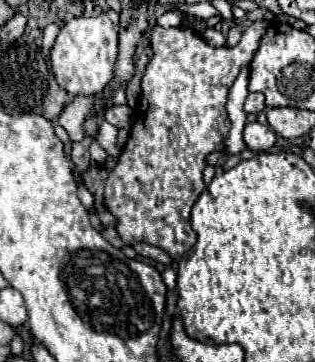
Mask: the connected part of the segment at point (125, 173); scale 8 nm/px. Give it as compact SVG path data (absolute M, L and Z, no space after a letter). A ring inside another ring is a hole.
M254 21L242 31L242 39L234 47L212 47L204 39L200 39L190 29L180 27L154 27L150 33L152 59L146 65L142 77L142 99L138 107L138 115L142 123L134 123L130 131L130 139L124 145L118 163L110 171L104 189L104 205L118 219L116 231L126 245L136 245L140 241L160 247L172 255L172 259L180 259L196 241L196 233L190 227L190 209L206 189L202 181L202 171L206 167L206 157L212 151L222 151L222 141L226 139L226 129L230 129L230 119L226 117L226 93L238 77L238 69L250 63L250 57L258 51L258 41L270 21Z

